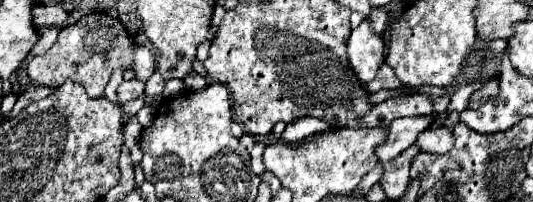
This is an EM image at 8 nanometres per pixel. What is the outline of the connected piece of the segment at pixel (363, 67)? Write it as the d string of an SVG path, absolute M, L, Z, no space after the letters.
M363 21L357 29L351 29L347 41L347 59L359 83L369 83L379 65L385 61L383 39L371 31L369 23Z

